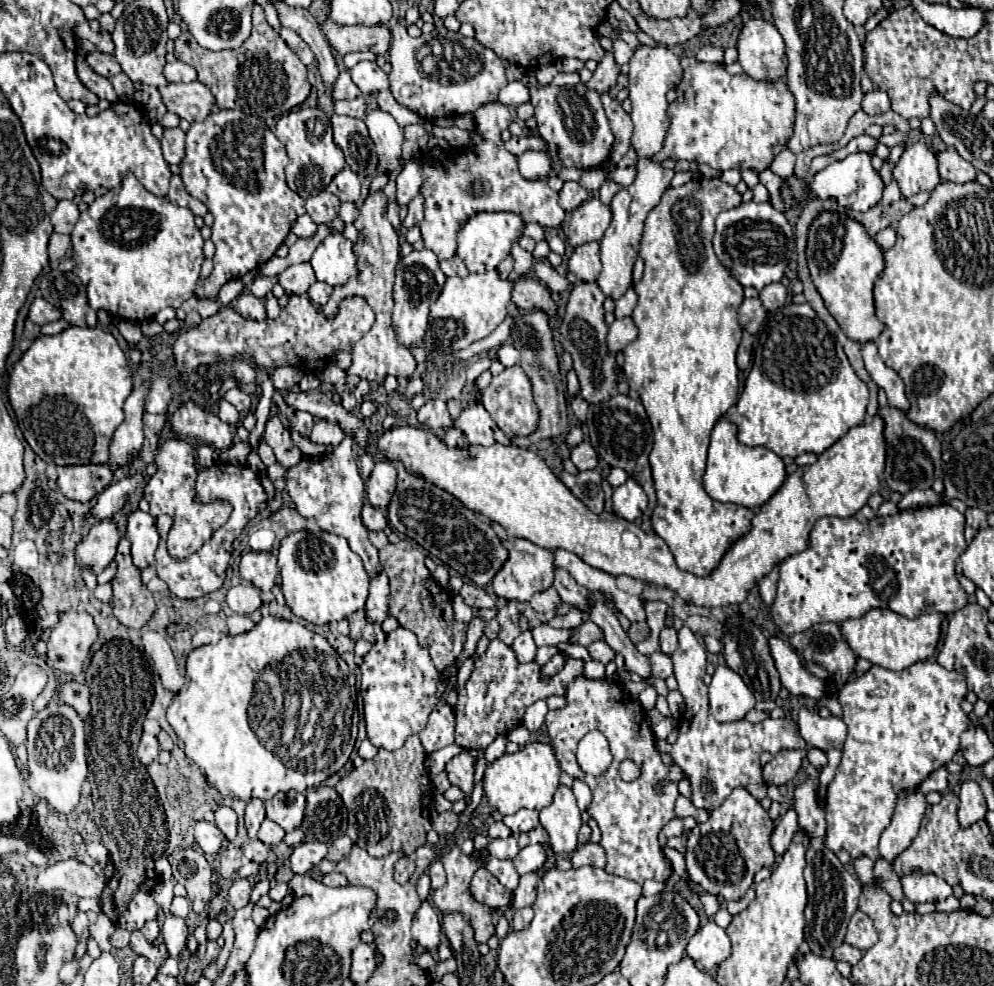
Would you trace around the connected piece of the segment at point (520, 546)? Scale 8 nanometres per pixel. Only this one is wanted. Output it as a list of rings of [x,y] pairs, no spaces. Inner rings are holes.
[[[492,523],[492,529],[496,531],[500,541],[504,541],[504,547],[508,549],[508,561],[502,565],[502,569],[492,579],[494,593],[498,597],[504,597],[504,599],[530,601],[534,593],[540,593],[540,591],[548,589],[554,581],[554,553],[534,545],[528,539],[518,539],[518,537],[504,539],[504,529],[498,523]]]

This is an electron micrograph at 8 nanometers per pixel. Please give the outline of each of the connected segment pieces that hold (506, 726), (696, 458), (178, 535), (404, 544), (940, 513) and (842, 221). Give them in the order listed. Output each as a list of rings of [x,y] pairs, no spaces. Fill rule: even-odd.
[[[500,639],[490,641],[486,653],[474,663],[472,675],[464,689],[458,691],[456,713],[456,743],[474,749],[488,747],[498,735],[506,735],[510,729],[522,723],[524,711],[538,699],[546,699],[550,695],[564,695],[572,677],[584,675],[582,659],[568,659],[564,669],[550,679],[542,679],[542,671],[538,663],[518,663],[514,651],[504,645]]]
[[[696,179],[682,187],[668,187],[664,191],[662,201],[646,217],[640,241],[640,257],[644,259],[646,267],[642,279],[634,285],[640,299],[632,311],[632,319],[640,333],[622,353],[622,369],[629,387],[640,393],[640,401],[646,407],[654,431],[650,467],[658,505],[652,513],[652,527],[670,547],[676,565],[700,577],[710,575],[718,567],[724,553],[750,531],[750,521],[754,517],[748,507],[714,501],[702,487],[710,431],[716,421],[738,401],[736,349],[742,337],[742,327],[738,325],[738,307],[744,293],[742,285],[714,255],[712,235],[718,213],[740,203],[740,193],[720,179]]]
[[[166,439],[156,451],[154,465],[156,465],[156,475],[152,475],[144,487],[144,499],[150,503],[148,513],[150,515],[166,513],[174,519],[172,529],[168,533],[168,553],[174,559],[190,557],[192,553],[196,553],[196,549],[200,549],[212,537],[216,529],[220,529],[228,521],[232,509],[220,501],[210,501],[210,503],[198,501],[196,455],[194,455],[194,447],[188,441]]]
[[[402,539],[396,545],[380,549],[380,563],[390,577],[390,615],[400,623],[400,627],[416,633],[418,641],[428,647],[438,673],[442,673],[444,667],[460,655],[468,625],[454,619],[452,595],[434,581],[432,573],[424,565],[424,559],[426,555],[422,547],[412,539]]]
[[[948,503],[920,509],[906,509],[890,517],[874,517],[874,521],[860,523],[856,517],[838,519],[822,517],[810,531],[814,541],[808,549],[790,555],[780,563],[780,579],[776,599],[772,603],[772,619],[782,633],[794,635],[810,629],[814,623],[842,623],[846,619],[858,619],[870,609],[890,607],[892,611],[914,619],[920,613],[954,613],[968,603],[968,595],[962,589],[954,571],[956,559],[968,547],[964,541],[964,515]]]
[[[822,213],[810,227],[806,259],[812,283],[846,337],[860,345],[876,341],[884,331],[884,323],[874,313],[872,287],[878,275],[884,271],[884,257],[882,249],[866,233],[866,229],[846,215]]]

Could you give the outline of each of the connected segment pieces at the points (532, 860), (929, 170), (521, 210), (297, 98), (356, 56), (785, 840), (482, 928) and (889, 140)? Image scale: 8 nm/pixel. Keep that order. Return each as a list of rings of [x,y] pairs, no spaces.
[[[528,845],[524,847],[518,857],[514,859],[514,865],[516,865],[516,871],[520,875],[526,875],[530,871],[538,871],[546,861],[546,851],[542,845]]]
[[[924,143],[908,145],[894,167],[894,181],[904,197],[912,197],[920,191],[932,191],[940,183],[934,153]]]
[[[488,103],[474,111],[476,133],[482,137],[482,151],[448,151],[448,157],[432,161],[428,153],[416,155],[424,183],[424,219],[420,223],[426,249],[434,251],[438,259],[450,259],[456,253],[456,233],[460,225],[480,211],[510,211],[522,217],[524,223],[540,223],[542,227],[558,227],[566,213],[558,205],[558,193],[552,191],[546,179],[528,181],[518,171],[518,157],[504,149],[500,133],[514,121],[504,103]]]
[[[254,5],[252,11],[252,35],[240,49],[228,51],[210,51],[196,43],[190,31],[184,31],[176,41],[174,55],[176,59],[194,65],[198,71],[198,81],[204,83],[216,99],[216,107],[220,109],[238,109],[248,115],[260,117],[270,127],[274,121],[288,113],[292,107],[306,101],[310,95],[310,83],[306,81],[306,65],[298,59],[298,55],[284,43],[284,39],[274,31],[260,5]]]
[[[371,51],[356,52],[356,53],[346,54],[343,58],[343,61],[344,61],[344,65],[348,69],[351,69],[359,61],[362,61],[362,60],[375,61],[376,57],[377,56],[374,53],[372,53]]]
[[[790,807],[784,813],[784,817],[778,821],[778,825],[774,829],[774,835],[772,835],[772,849],[776,851],[776,855],[782,855],[788,849],[788,845],[792,843],[792,837],[794,837],[796,831],[798,831],[798,815]]]
[[[458,847],[446,851],[442,857],[442,863],[444,863],[444,869],[446,869],[446,875],[448,875],[448,881],[444,887],[436,889],[432,893],[432,901],[434,905],[442,911],[442,913],[464,913],[464,917],[468,917],[468,921],[472,921],[472,927],[478,929],[474,931],[474,937],[478,943],[486,943],[488,937],[494,933],[494,925],[492,925],[492,919],[490,919],[490,907],[478,903],[472,899],[468,887],[470,887],[470,881],[472,881],[472,875],[476,873],[476,867],[480,863],[480,857],[474,857],[474,855],[464,855]]]
[[[894,132],[889,135],[882,135],[879,138],[879,142],[886,145],[888,148],[892,148],[900,144],[905,145],[907,139],[908,139],[908,135],[906,135],[905,133],[901,132],[901,134],[899,134],[897,132]]]

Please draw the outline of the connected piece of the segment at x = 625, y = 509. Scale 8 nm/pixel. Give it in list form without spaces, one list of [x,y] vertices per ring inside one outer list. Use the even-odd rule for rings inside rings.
[[[632,479],[614,489],[612,501],[614,501],[614,513],[626,521],[640,519],[648,503],[644,489],[640,489],[640,485],[636,485],[636,481]]]

